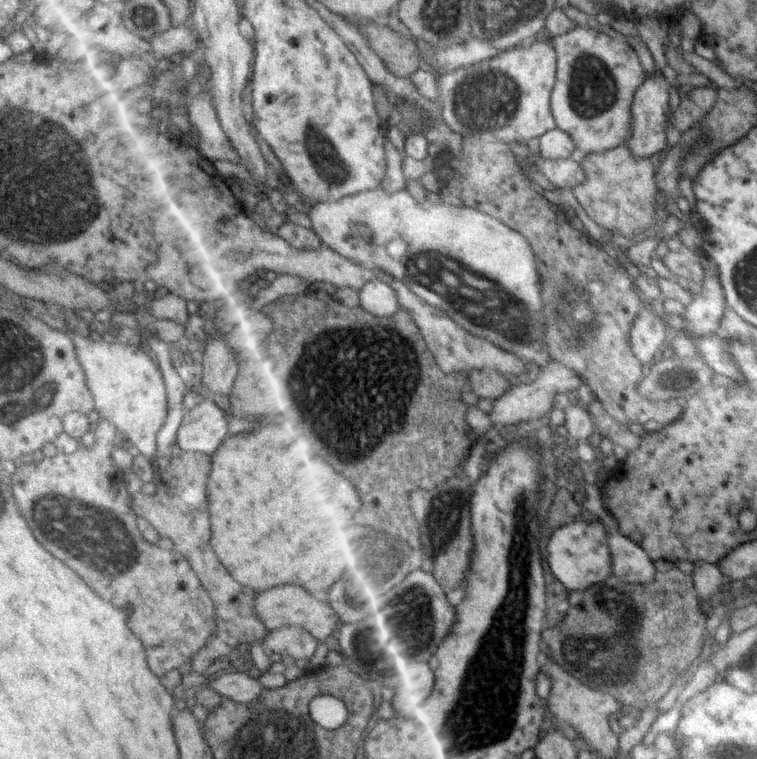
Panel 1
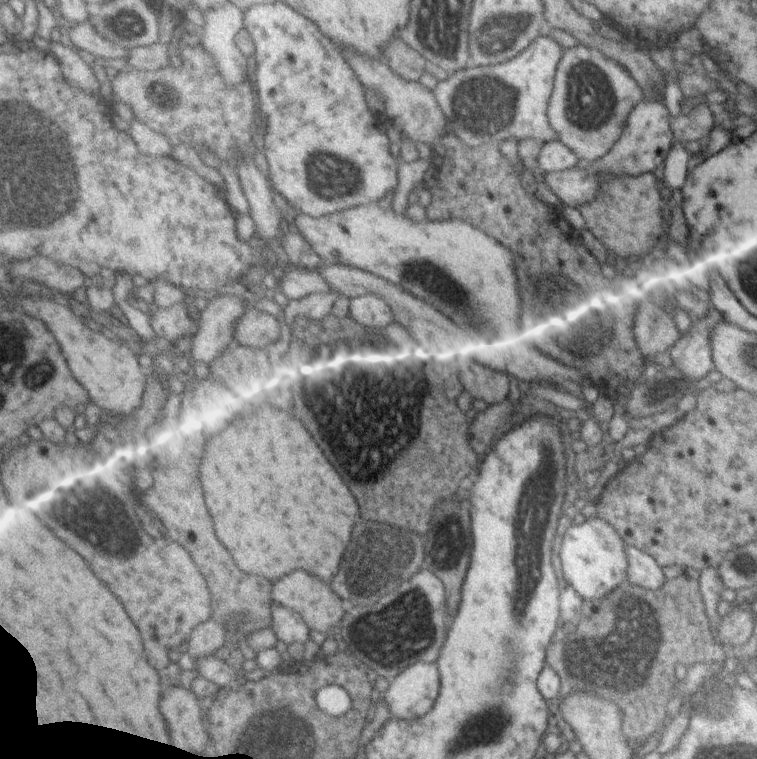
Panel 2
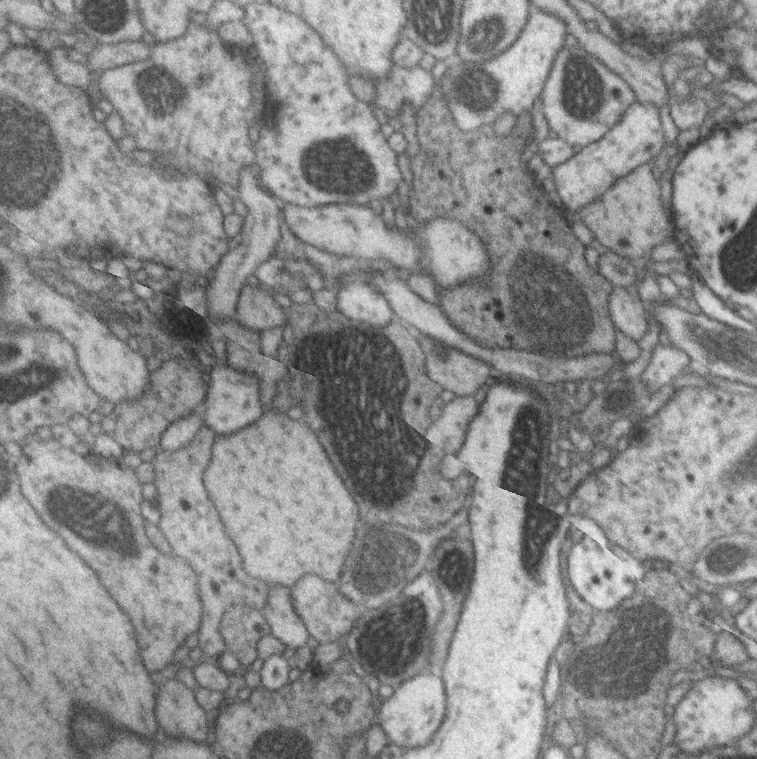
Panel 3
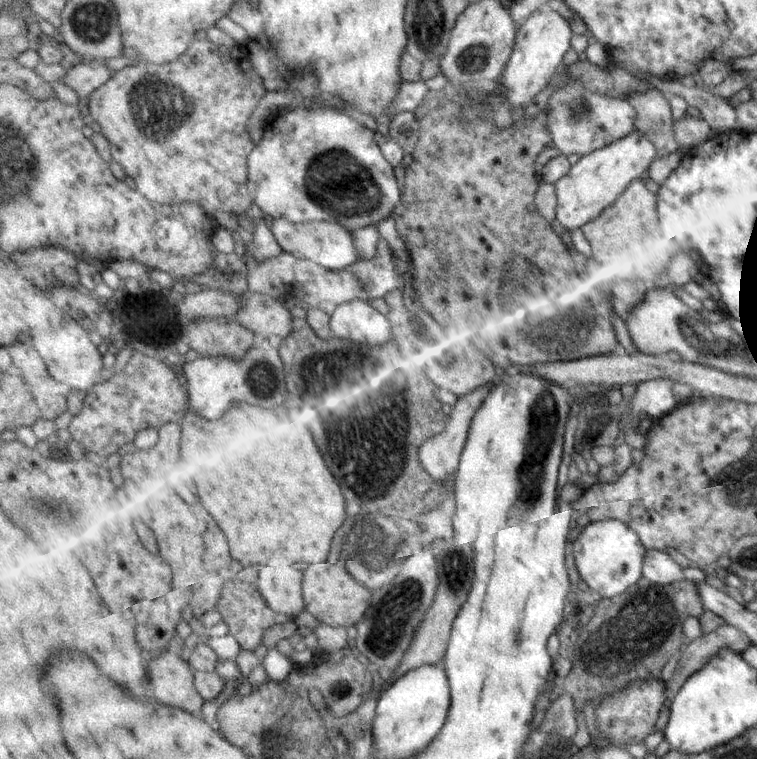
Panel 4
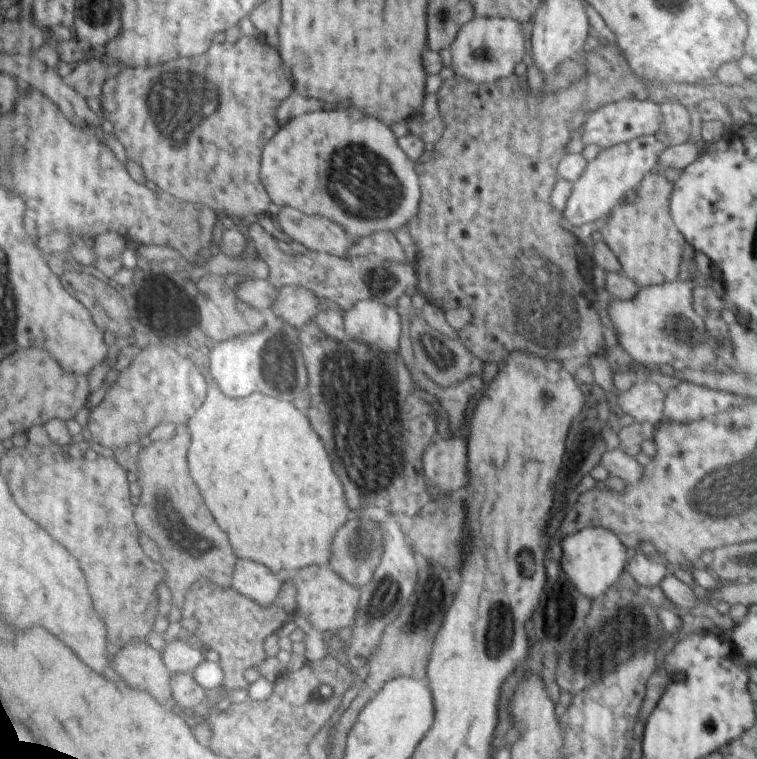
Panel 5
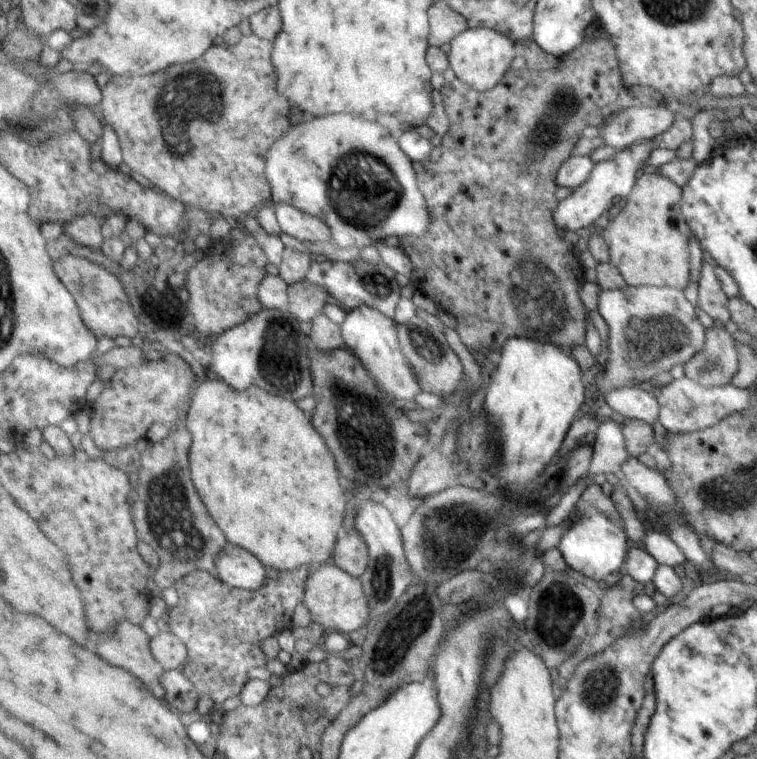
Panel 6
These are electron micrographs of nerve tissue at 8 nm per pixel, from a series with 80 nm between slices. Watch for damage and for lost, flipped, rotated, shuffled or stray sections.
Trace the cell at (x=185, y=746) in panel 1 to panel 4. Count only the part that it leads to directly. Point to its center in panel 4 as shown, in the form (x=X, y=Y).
(x=174, y=679)

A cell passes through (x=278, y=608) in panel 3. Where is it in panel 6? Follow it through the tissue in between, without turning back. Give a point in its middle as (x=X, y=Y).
(x=238, y=566)

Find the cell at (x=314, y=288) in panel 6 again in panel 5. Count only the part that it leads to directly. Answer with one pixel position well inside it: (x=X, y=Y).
(x=298, y=305)

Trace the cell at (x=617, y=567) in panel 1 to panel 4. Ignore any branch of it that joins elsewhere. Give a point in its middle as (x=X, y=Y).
(x=658, y=567)

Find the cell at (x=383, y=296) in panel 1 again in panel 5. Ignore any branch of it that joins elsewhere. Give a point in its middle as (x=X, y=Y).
(x=373, y=323)

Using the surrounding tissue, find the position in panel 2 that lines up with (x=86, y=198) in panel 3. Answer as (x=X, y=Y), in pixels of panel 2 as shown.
(x=93, y=207)

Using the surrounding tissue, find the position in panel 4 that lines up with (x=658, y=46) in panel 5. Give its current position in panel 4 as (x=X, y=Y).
(x=641, y=52)

